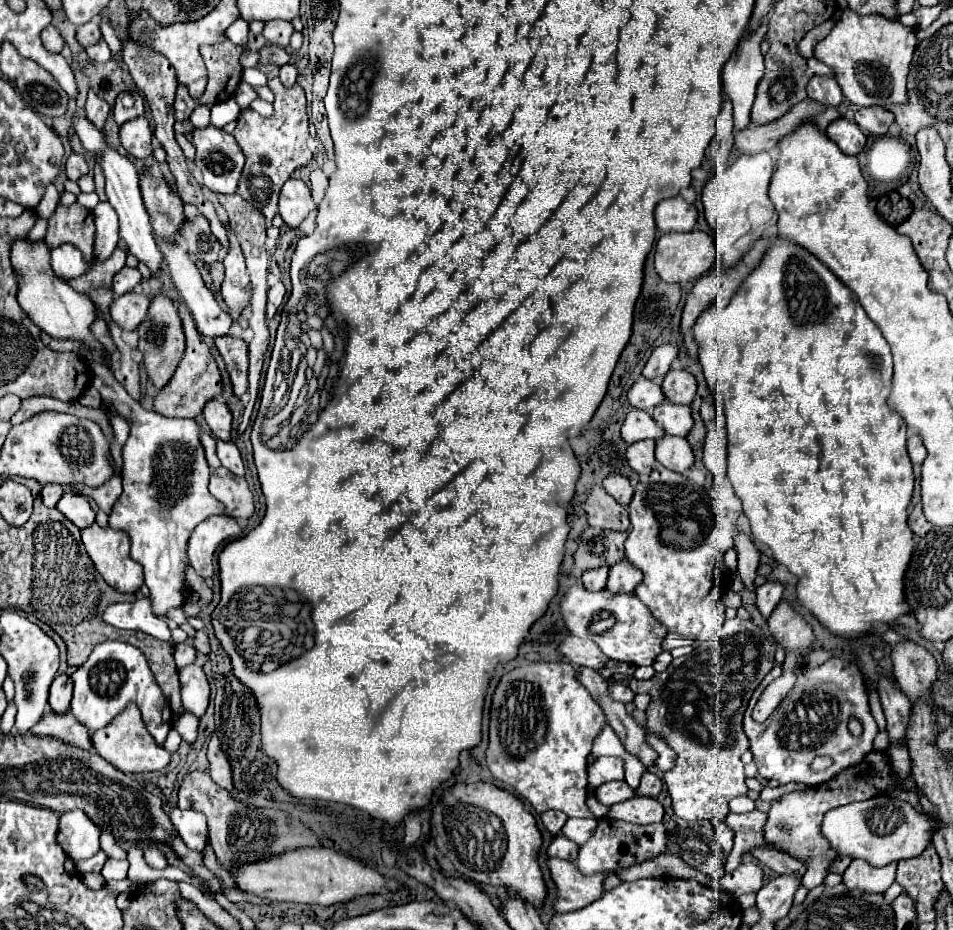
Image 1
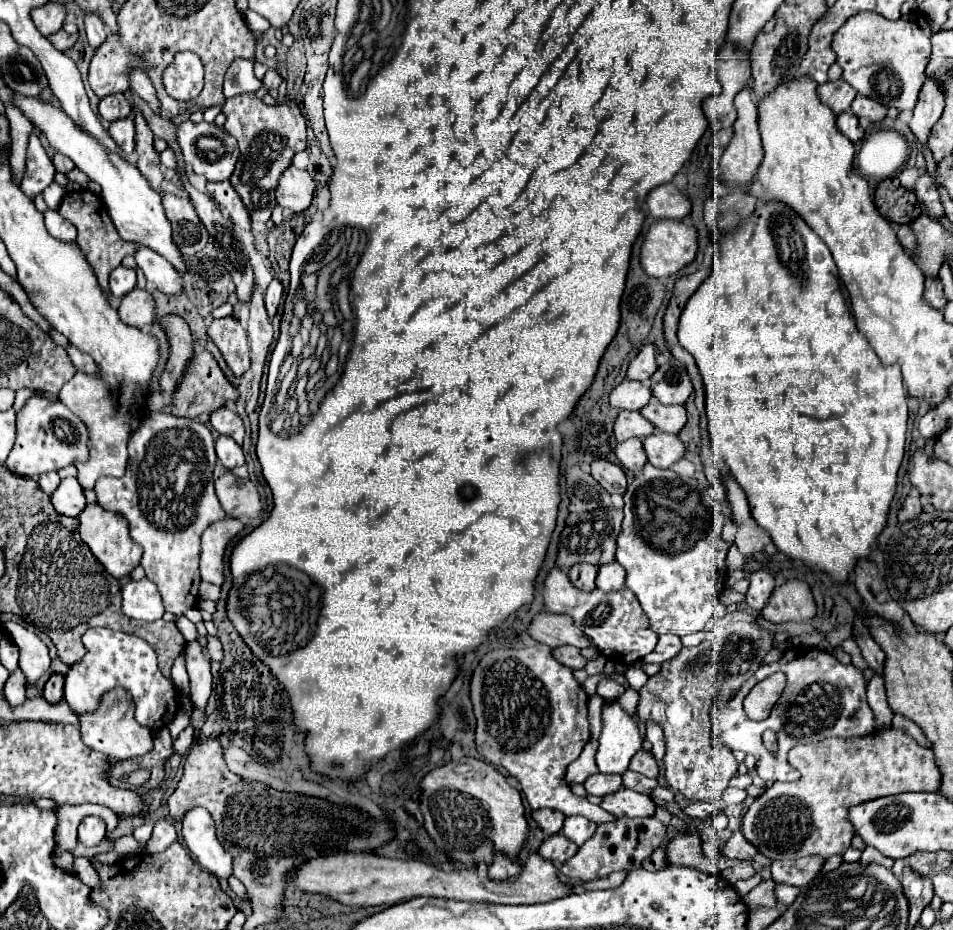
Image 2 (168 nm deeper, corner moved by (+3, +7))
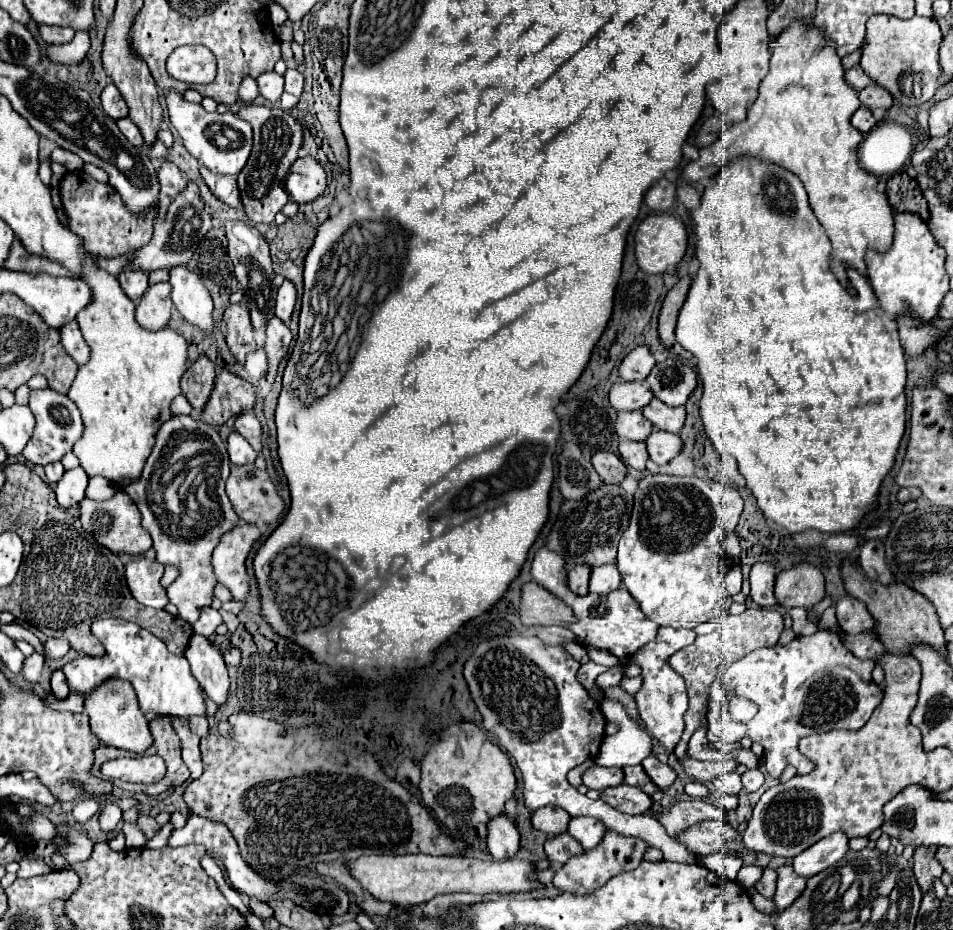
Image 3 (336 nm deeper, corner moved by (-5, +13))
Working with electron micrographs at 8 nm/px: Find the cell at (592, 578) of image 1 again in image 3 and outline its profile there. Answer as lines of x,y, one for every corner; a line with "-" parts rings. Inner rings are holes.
578,564
578,566
570,568
570,572
568,572
568,586
572,588
572,592
576,592
580,596
588,594
590,572
592,572
592,566
588,566
588,564

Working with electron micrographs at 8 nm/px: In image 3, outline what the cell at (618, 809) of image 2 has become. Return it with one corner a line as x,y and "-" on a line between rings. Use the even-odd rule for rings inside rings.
628,784
602,790
600,798
612,808
626,812
626,814
644,814
644,812
650,812
650,808
654,806
654,800
646,792

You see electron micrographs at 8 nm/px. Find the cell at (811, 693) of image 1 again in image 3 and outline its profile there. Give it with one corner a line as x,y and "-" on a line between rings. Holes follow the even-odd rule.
816,632
812,636
796,636
788,646
772,646
772,648
760,648
748,654
746,658
738,660
732,664
714,684
712,694
710,694
710,710
708,710
708,730
706,738
709,744
720,742
740,742
744,736
748,736
752,742
758,742
764,746
764,766
766,772
772,778
778,778
782,770
790,764
798,770
798,774
808,774
810,772
810,762
798,752
798,740
806,734
816,734
816,732
826,732
834,728
844,728
844,730
860,730
872,712
880,706
882,702
882,688
872,682
872,670
874,662
872,660
860,660
852,652
846,650
838,634
834,632
-
728,694
736,696
746,696
752,702
758,704
758,714
742,724
734,722
726,714

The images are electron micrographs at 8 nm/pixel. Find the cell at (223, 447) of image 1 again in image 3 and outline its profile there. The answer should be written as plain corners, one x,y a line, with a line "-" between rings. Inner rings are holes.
232,432
228,436
226,448
228,448
232,464
252,464
256,460
256,456
258,456
258,452
238,432

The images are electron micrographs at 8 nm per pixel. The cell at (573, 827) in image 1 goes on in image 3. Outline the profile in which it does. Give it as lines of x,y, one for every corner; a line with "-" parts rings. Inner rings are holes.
576,816
570,820
568,826
568,834
574,836
584,850
592,850
602,840
604,832
606,832
604,824
590,816

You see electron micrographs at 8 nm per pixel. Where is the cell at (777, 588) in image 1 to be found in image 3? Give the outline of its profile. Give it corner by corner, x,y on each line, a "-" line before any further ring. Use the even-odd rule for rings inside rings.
758,562
750,570
750,596
758,606
770,608
776,604
774,598
774,582
776,582
776,568
766,562

